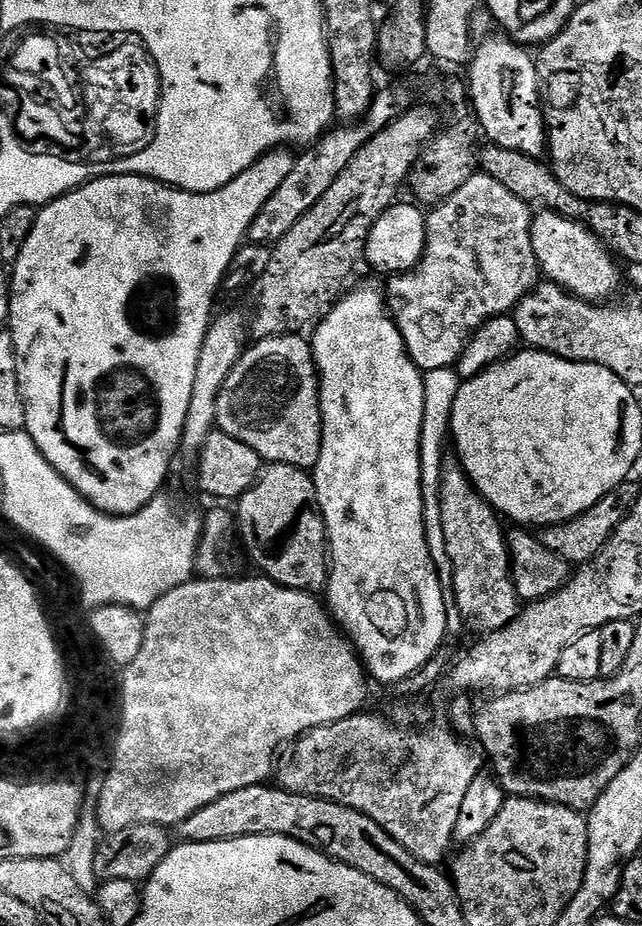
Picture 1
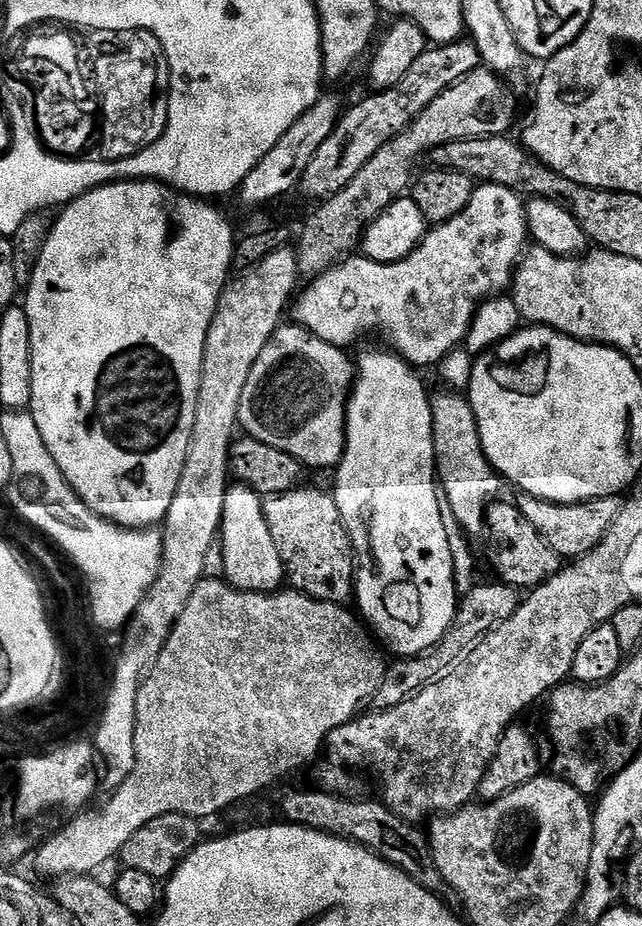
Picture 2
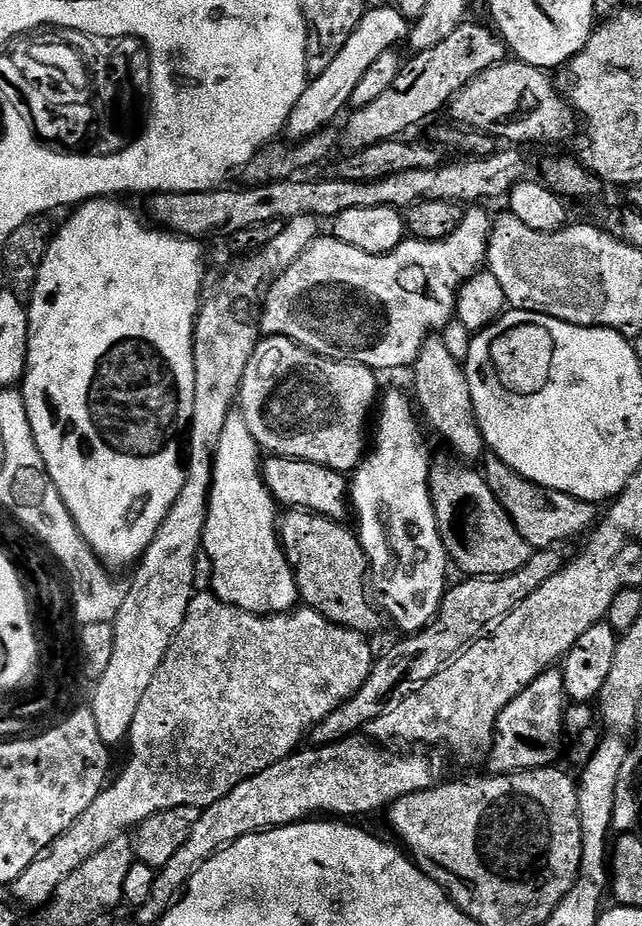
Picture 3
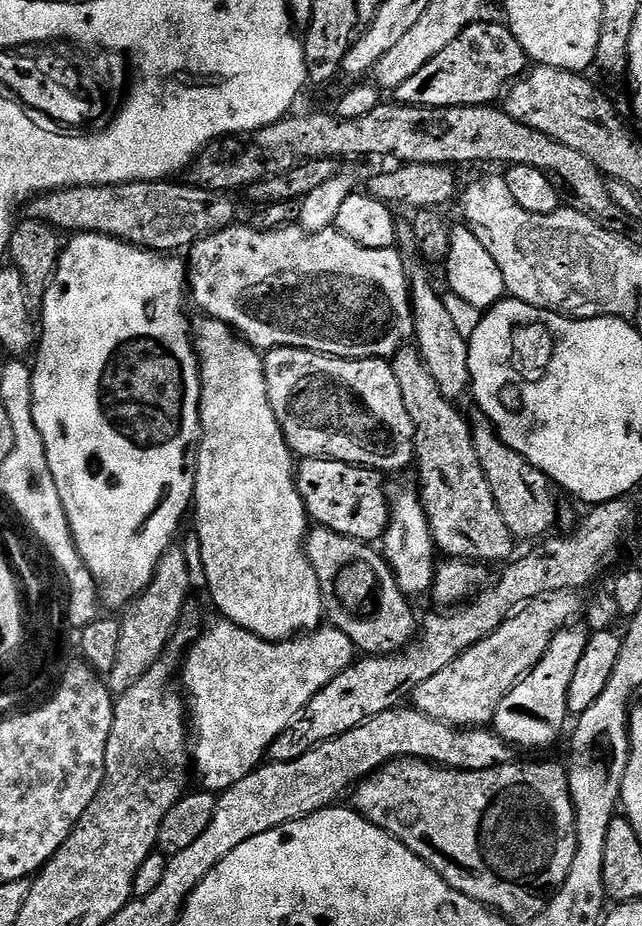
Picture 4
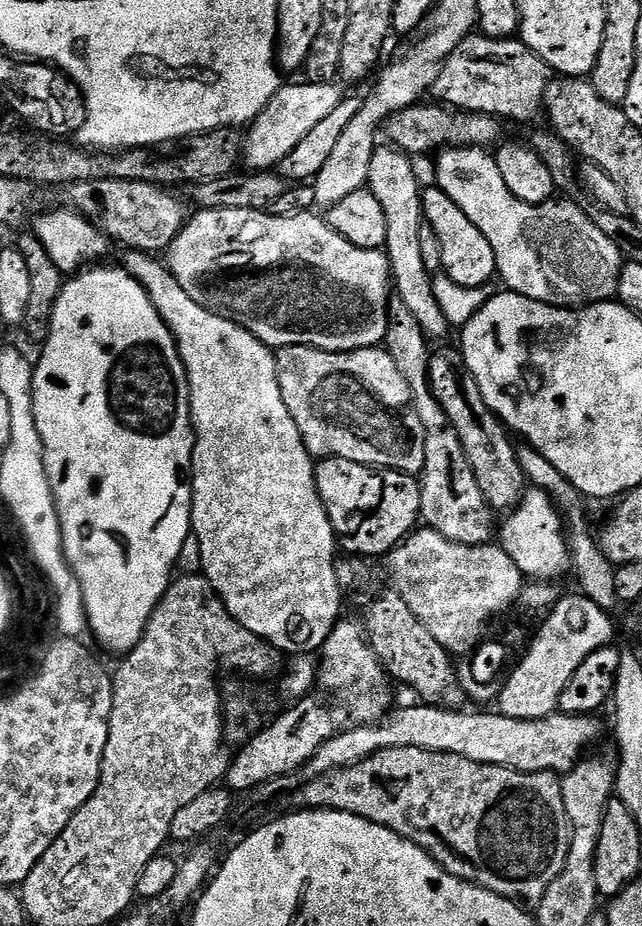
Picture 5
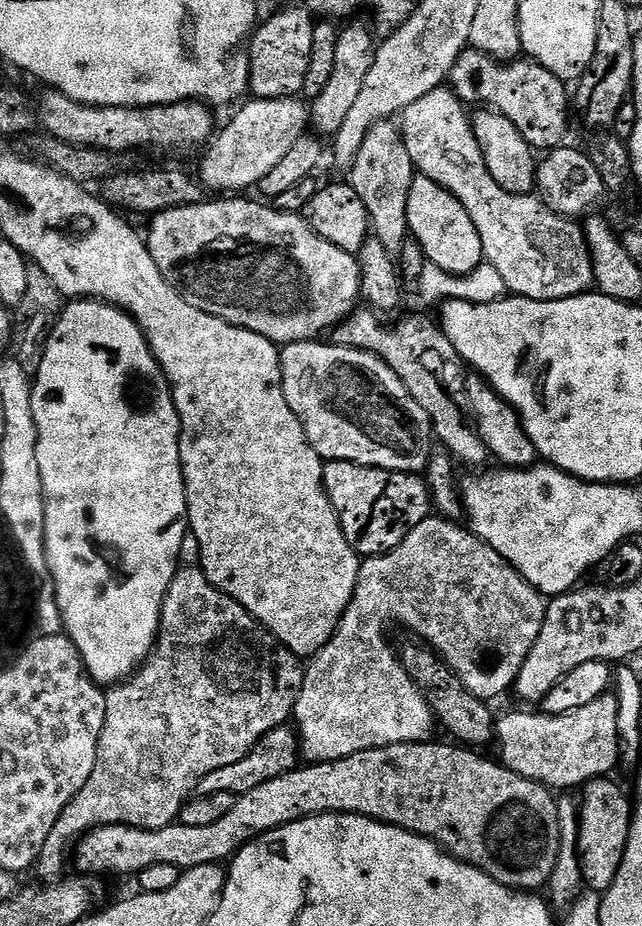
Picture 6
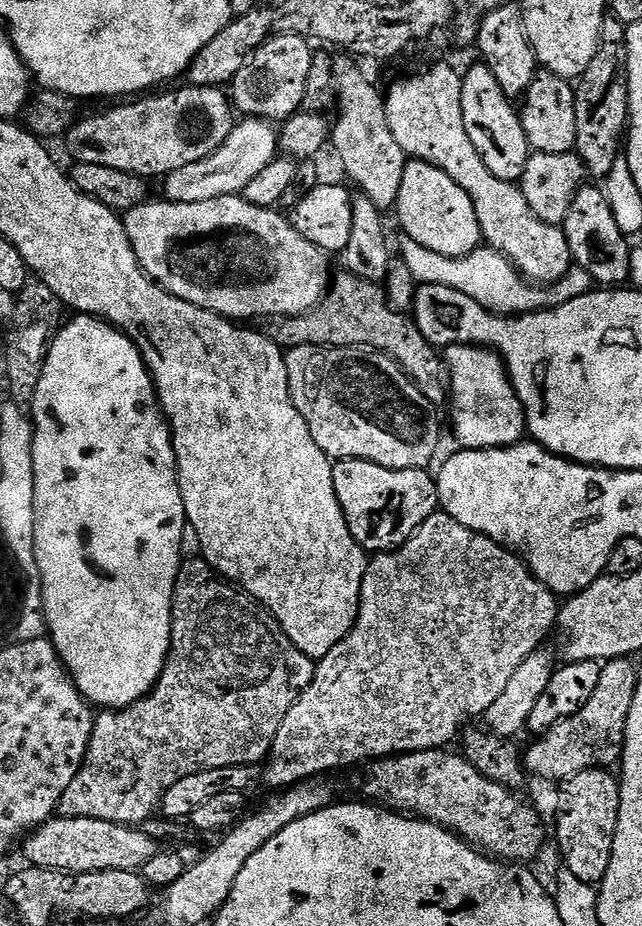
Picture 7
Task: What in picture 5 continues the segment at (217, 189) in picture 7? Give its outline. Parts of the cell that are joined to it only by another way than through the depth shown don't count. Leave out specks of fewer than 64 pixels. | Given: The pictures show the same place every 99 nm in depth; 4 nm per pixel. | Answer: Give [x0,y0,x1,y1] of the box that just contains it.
[242,81,346,170]

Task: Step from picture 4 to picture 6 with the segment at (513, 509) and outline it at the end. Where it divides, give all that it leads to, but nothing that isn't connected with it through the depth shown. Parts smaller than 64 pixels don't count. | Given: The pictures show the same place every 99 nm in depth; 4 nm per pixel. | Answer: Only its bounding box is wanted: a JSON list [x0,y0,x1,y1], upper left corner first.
[334,306,490,470]

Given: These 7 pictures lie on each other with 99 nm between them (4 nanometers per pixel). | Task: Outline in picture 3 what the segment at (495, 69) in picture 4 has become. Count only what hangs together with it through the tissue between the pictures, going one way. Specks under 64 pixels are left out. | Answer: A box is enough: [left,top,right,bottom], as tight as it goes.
[342,23,506,153]

